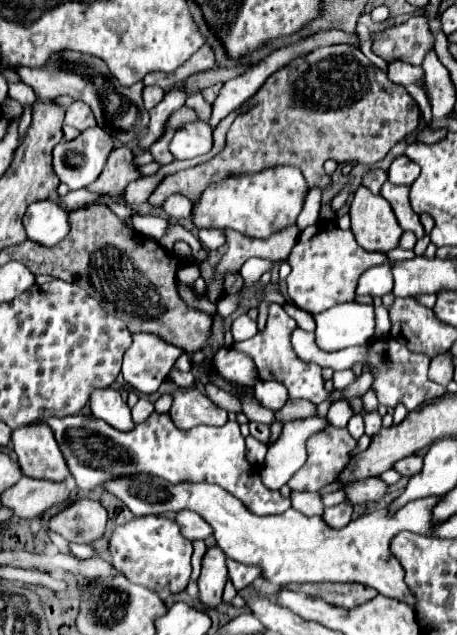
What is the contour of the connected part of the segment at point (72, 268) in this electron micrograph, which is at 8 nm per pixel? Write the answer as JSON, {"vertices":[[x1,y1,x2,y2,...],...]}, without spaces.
{"vertices":[[95,202,87,208,71,212,71,232,61,244,55,244,53,248,43,248,41,244,29,244,29,260,25,260,25,266,33,274,51,274,59,280,79,284,85,288,95,300,101,302,105,312,117,314,131,332,149,332,155,336,161,336,161,340,185,350,187,354,199,350,205,346,209,330,211,330,211,316,205,312,199,312,195,308,189,308,177,294,177,258,167,252,159,242,153,238,129,230,121,218,103,202]]}

